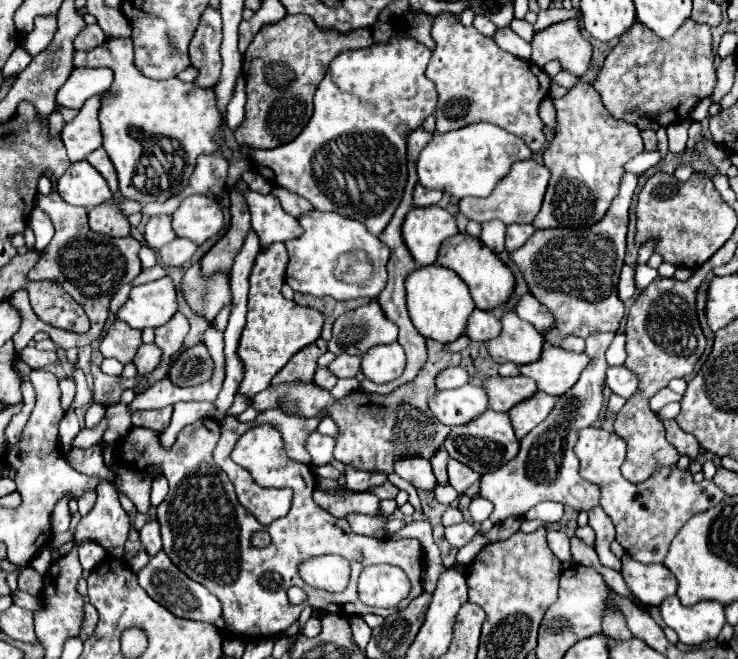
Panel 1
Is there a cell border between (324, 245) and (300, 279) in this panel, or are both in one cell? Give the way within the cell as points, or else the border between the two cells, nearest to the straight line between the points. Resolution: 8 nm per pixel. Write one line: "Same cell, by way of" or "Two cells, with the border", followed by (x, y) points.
Same cell, by way of (312, 262)

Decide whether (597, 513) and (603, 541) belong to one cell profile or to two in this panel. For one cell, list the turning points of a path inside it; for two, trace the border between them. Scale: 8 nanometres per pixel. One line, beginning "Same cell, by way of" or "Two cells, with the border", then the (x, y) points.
Same cell, by way of (600, 527)

